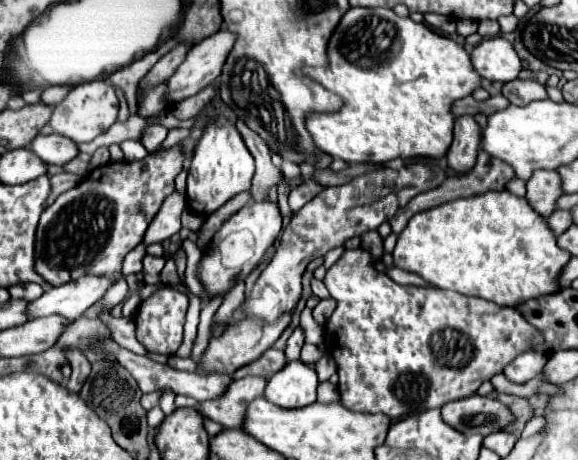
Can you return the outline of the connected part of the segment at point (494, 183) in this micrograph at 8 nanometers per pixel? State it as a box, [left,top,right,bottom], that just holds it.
[388,151,516,233]

